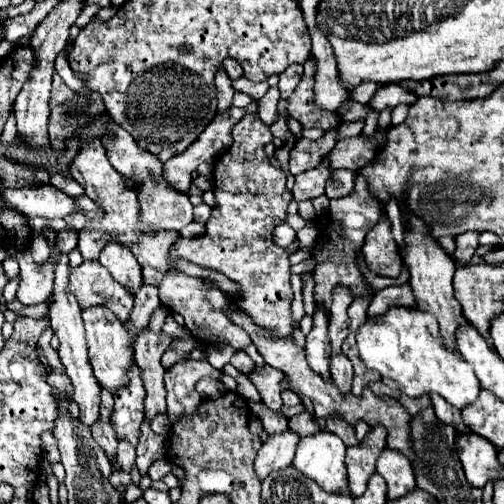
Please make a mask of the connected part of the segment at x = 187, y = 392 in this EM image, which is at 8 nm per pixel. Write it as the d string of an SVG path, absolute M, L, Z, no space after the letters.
M181 359L171 369L165 371L165 389L167 389L167 413L171 419L171 425L181 415L189 415L195 411L202 401L196 394L195 383L201 377L213 377L219 379L221 371L213 369L207 359Z

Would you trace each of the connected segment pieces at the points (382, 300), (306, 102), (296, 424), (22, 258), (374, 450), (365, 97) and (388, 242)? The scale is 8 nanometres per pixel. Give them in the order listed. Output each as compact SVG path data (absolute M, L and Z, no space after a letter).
M409 283L405 285L395 285L395 287L387 287L383 291L379 291L371 305L369 305L369 311L367 315L383 315L389 307L415 307L415 297L413 297L413 289Z
M309 57L305 61L305 75L297 85L295 93L289 97L289 115L297 119L305 129L309 127L321 127L325 131L335 129L341 125L339 115L335 111L325 111L315 105L315 95L313 95L315 73L317 73L315 57Z
M301 411L299 415L291 417L291 419L289 419L289 427L291 427L293 431L297 431L301 437L313 435L313 433L319 431L319 425L317 425L315 417L313 417L309 411Z
M19 251L15 257L21 267L21 281L19 281L19 289L17 289L17 299L23 305L43 303L51 295L51 289L53 289L55 263L49 257L45 263L37 265L29 251Z
M375 425L369 429L359 445L347 447L347 483L349 491L355 497L361 497L365 493L367 481L371 473L375 473L375 461L379 453L387 447L385 437L387 429L383 429L383 425Z
M365 83L365 85L357 85L349 95L347 99L353 99L353 101L359 101L359 103L369 103L369 99L373 97L373 93L377 91L379 87L375 83Z
M383 215L381 221L367 233L361 251L365 255L367 267L377 275L393 279L399 275L403 259L397 255L397 243L391 235L391 221L387 215Z

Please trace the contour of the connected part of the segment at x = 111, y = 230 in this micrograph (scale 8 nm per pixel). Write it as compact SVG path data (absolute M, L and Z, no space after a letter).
M93 139L93 141L87 141L85 145L81 145L81 151L69 165L69 171L71 171L71 177L83 185L85 195L89 199L93 199L103 209L103 217L99 221L87 221L85 227L79 231L79 247L77 249L81 251L83 259L91 261L93 257L99 255L99 251L105 247L105 243L109 239L119 239L137 257L139 265L143 269L143 283L159 287L161 279L165 277L167 269L171 267L169 249L175 245L175 241L179 241L181 235L177 231L151 229L149 225L143 225L139 221L141 213L139 213L137 193L135 193L135 189L127 187L123 177L109 165L105 149L99 139Z

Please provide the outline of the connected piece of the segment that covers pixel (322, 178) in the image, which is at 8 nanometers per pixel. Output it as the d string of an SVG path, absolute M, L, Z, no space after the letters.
M331 167L323 169L311 169L307 173L301 173L295 177L293 185L293 197L295 201L305 201L305 199L315 199L325 193L327 181L333 177Z

